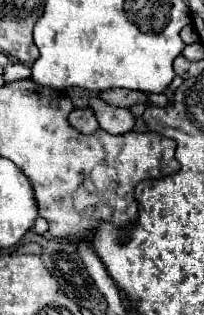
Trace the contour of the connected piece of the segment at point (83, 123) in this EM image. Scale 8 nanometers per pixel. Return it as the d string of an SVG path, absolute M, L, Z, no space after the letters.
M75 108L69 114L69 124L73 128L77 128L81 134L93 134L99 128L97 118L95 118L95 114L93 114L91 108Z

